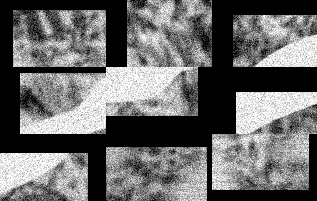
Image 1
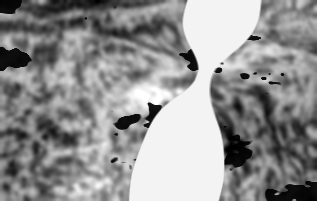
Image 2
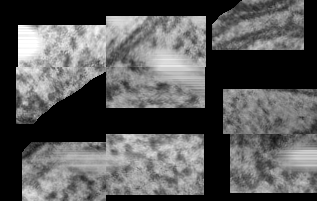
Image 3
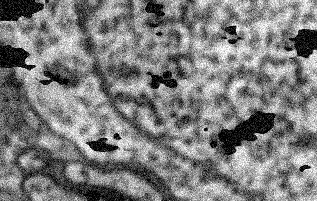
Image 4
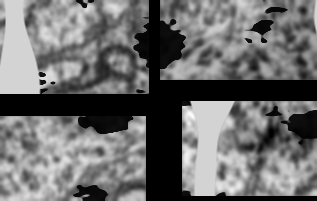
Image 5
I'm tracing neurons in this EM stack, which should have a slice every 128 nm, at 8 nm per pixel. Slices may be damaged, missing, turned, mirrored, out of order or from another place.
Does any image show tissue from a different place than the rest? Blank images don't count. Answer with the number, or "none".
none

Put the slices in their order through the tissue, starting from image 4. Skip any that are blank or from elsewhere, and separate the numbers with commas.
4, 5, 3, 2, 1

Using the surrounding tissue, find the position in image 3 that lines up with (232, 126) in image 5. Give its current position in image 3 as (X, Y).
(112, 97)

